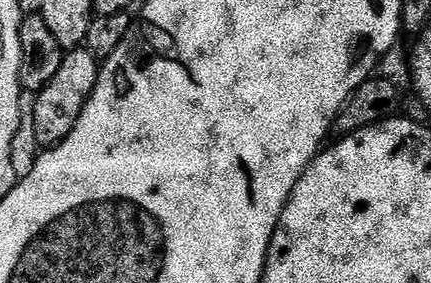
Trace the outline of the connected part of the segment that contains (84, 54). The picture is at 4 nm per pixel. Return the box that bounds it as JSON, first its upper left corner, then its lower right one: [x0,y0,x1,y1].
[33,49,101,148]

